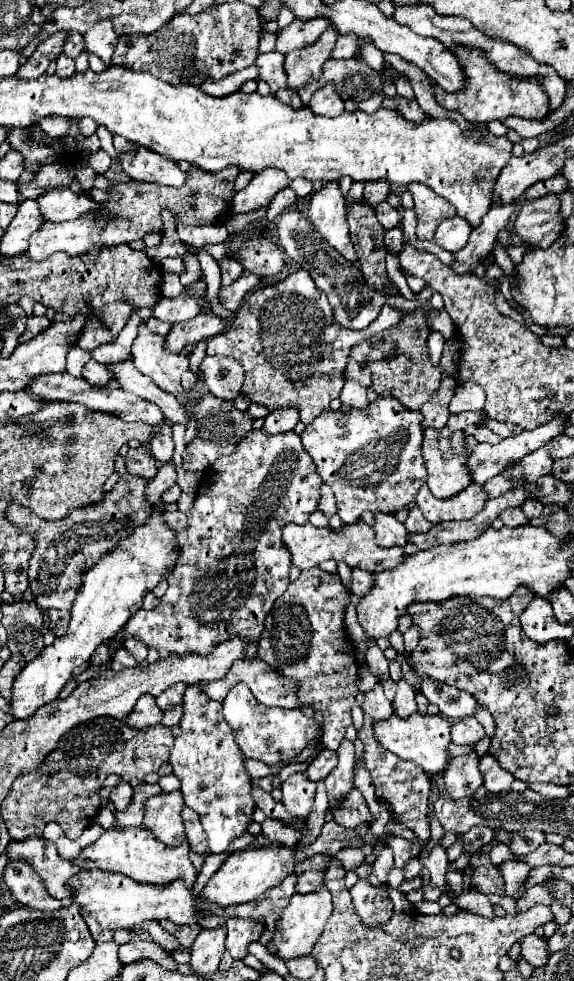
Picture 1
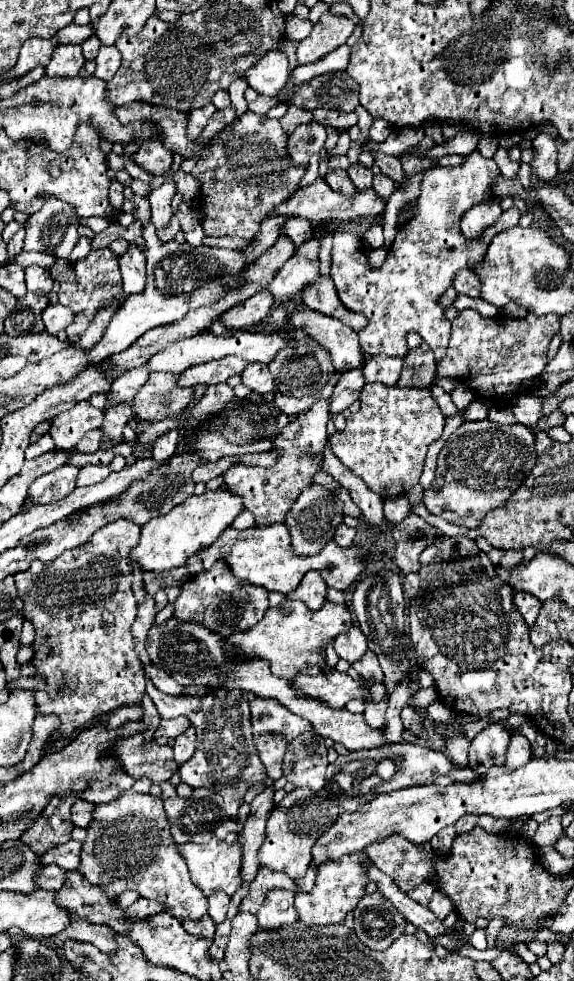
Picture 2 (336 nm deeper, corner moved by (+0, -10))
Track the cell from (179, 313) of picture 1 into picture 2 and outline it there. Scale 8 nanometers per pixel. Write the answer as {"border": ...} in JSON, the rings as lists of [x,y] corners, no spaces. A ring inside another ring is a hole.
{"border":[[[275,215],[275,217],[265,219],[265,223],[261,225],[261,233],[255,237],[253,245],[243,249],[245,257],[249,261],[255,261],[257,257],[261,257],[261,253],[265,253],[277,241],[277,237],[281,235],[281,227],[285,225],[287,219],[289,219],[289,215]]]}

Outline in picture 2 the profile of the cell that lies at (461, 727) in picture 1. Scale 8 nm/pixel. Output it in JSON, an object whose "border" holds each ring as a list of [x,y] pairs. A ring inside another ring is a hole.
{"border":[[[491,723],[475,735],[469,747],[469,767],[477,775],[485,775],[495,765],[505,765],[505,753],[511,731],[503,723]]]}

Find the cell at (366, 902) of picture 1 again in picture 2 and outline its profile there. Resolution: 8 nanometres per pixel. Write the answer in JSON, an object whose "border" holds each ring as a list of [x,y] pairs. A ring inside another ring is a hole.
{"border":[[[379,891],[365,895],[353,909],[355,933],[369,949],[385,951],[405,933],[405,917]]]}

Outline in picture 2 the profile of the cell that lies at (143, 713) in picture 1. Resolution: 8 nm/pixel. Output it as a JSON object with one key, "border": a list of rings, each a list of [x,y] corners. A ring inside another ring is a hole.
{"border":[[[177,717],[177,719],[171,719],[171,721],[161,721],[159,729],[155,731],[155,737],[177,737],[181,735],[185,729],[189,729],[191,723],[187,717]]]}

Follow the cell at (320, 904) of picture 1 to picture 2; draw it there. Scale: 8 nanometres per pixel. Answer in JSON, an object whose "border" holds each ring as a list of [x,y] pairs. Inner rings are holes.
{"border":[[[365,851],[345,855],[341,861],[329,861],[323,863],[321,869],[317,869],[317,879],[315,887],[309,893],[297,893],[295,897],[295,909],[299,913],[299,919],[309,925],[333,925],[333,923],[343,923],[345,915],[353,911],[365,895],[365,887],[369,883],[367,877],[369,869],[369,857]],[[353,869],[353,873],[349,871]]]}

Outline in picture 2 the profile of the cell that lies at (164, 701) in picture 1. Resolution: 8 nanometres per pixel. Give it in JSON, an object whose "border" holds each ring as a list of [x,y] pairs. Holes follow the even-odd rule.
{"border":[[[189,727],[189,731],[181,733],[177,739],[175,739],[175,745],[173,745],[173,751],[175,751],[175,761],[177,765],[183,765],[185,761],[189,761],[195,753],[195,729]]]}

